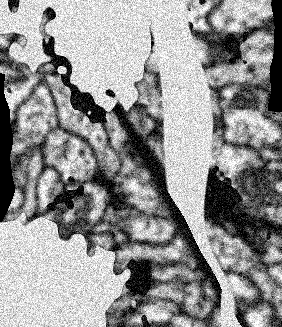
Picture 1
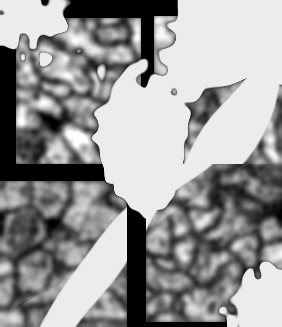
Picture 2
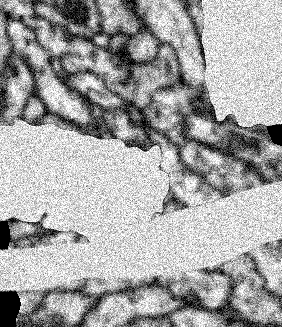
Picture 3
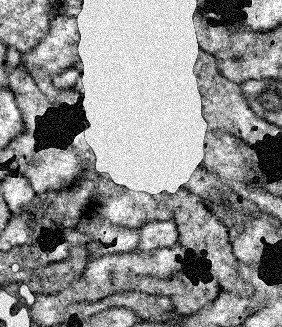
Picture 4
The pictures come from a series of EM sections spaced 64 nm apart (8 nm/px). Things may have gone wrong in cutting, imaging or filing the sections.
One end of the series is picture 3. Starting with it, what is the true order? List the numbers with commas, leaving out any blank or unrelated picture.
3, 4, 1, 2

